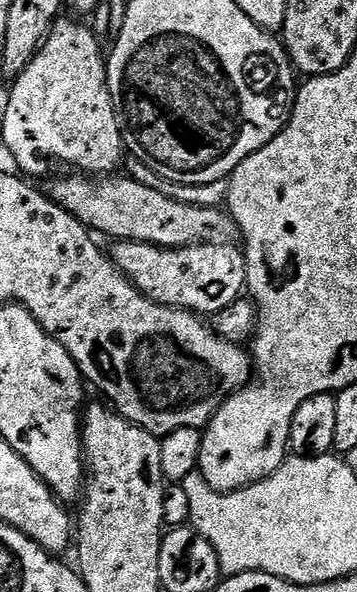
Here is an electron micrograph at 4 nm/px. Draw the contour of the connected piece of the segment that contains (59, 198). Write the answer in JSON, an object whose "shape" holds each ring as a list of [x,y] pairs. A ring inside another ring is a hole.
{"shape":[[[71,173],[68,179],[52,181],[49,195],[57,206],[64,207],[92,232],[100,231],[111,241],[148,243],[154,247],[189,247],[196,243],[231,245],[240,238],[239,226],[226,210],[173,201],[173,197],[165,197],[165,193],[157,193],[157,189],[149,189],[149,185],[141,185],[141,181],[130,177],[111,178],[115,177],[84,177]]]}

